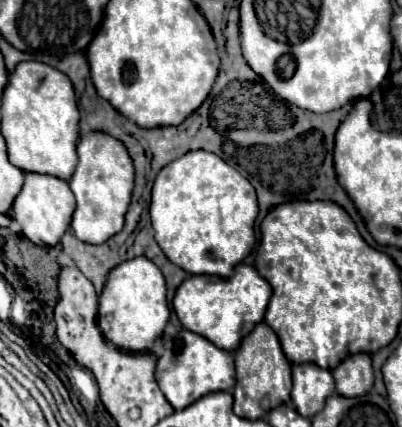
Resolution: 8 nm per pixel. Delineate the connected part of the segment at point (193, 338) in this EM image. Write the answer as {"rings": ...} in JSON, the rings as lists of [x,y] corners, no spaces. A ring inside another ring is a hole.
{"rings":[[[180,330],[172,338],[164,336],[162,344],[164,354],[156,364],[156,382],[174,410],[184,410],[204,394],[234,388],[234,356],[228,350],[220,350],[210,340],[204,340],[204,336],[188,330]]]}

